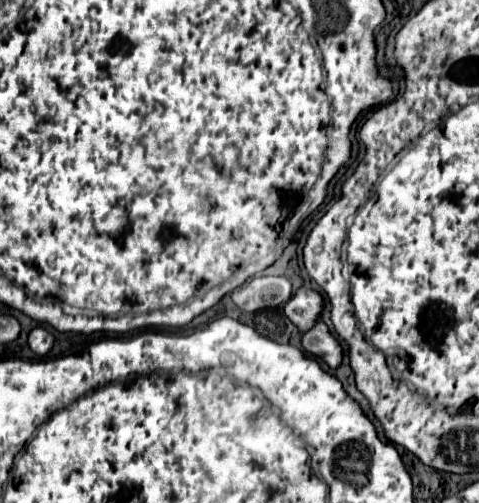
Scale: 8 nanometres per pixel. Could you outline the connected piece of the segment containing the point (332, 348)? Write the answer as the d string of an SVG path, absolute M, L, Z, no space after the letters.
M317 323L303 335L303 347L307 353L323 359L331 369L337 369L343 361L343 349L325 323Z

